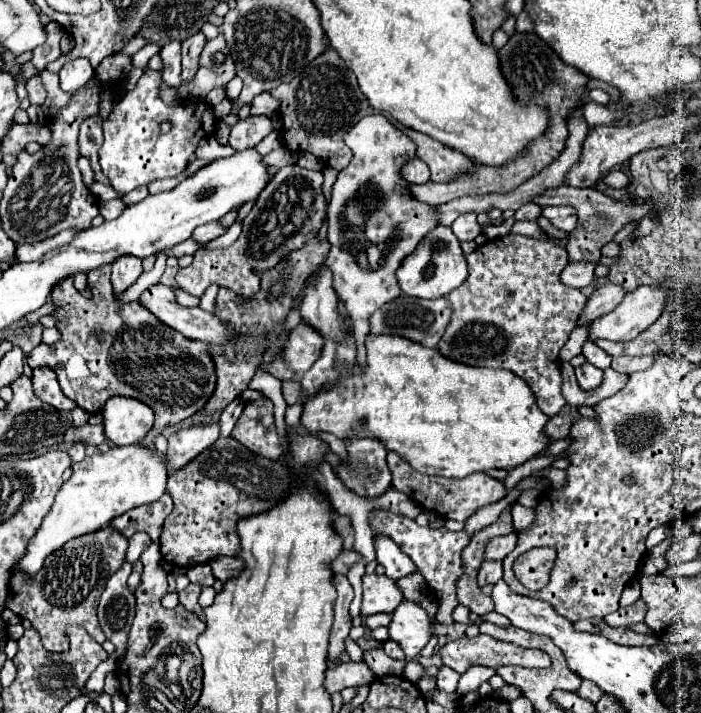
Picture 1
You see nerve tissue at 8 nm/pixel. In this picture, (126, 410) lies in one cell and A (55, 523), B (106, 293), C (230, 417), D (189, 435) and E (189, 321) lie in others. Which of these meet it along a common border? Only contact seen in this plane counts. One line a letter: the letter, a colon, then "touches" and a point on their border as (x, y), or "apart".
A: touches (126, 445)
B: touches (141, 402)
C: apart
D: apart
E: apart

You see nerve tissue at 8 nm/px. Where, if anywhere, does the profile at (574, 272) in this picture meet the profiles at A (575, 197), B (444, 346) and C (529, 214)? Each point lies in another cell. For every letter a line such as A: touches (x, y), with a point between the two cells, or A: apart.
A: touches (587, 261)
B: touches (563, 283)
C: apart

